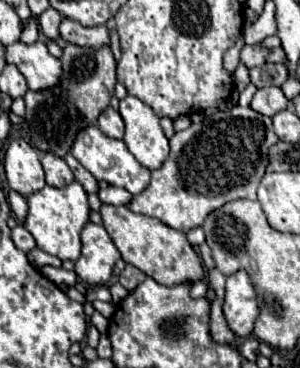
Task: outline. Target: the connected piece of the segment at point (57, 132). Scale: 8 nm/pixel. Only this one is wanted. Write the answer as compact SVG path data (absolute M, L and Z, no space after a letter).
M68 44L64 48L60 62L62 62L62 78L58 80L56 86L40 92L34 90L26 92L24 120L28 122L30 128L28 142L38 152L50 150L50 154L64 158L72 150L76 134L82 128L96 124L100 112L110 106L110 98L114 96L114 84L116 84L116 62L108 46L106 50L90 50L74 44Z

